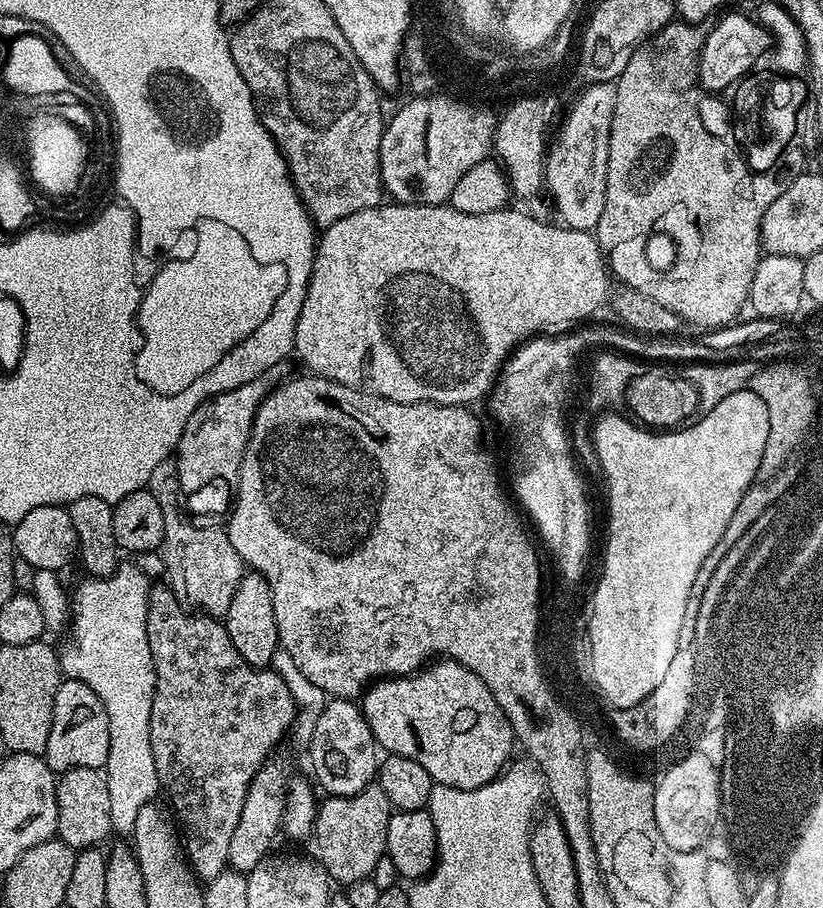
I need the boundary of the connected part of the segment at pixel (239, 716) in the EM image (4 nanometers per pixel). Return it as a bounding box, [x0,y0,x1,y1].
[146,587,296,882]

